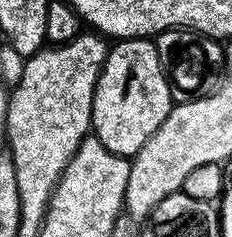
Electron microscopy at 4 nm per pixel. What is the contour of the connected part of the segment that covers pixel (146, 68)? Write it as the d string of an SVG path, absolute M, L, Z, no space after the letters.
M120 39L109 48L92 96L91 132L119 157L133 158L146 139L162 127L173 107L168 75L156 50L155 40Z

